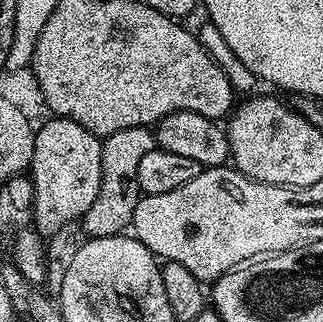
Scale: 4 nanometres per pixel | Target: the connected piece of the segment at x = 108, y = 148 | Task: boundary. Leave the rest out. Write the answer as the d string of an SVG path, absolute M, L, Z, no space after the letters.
M147 126L122 128L102 137L101 190L85 217L88 237L118 236L130 229L133 210L137 210L137 202L141 195L137 182L137 162L141 162L141 158L145 158L145 154L152 152L156 146L155 133Z

